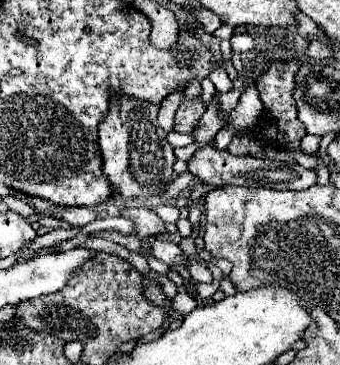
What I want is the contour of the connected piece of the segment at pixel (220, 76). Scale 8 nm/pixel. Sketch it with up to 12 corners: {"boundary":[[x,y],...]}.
{"boundary":[[222,67],[212,71],[210,81],[218,93],[232,87],[228,73]]}

